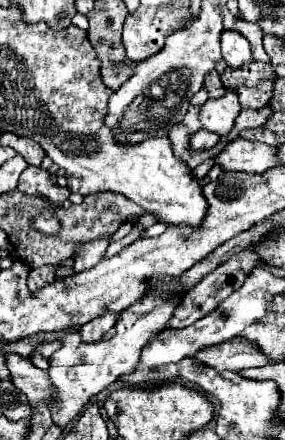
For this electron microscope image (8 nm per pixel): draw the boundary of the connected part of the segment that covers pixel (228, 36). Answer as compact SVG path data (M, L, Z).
M223 30L221 34L221 56L231 68L239 68L245 62L251 62L251 44L245 36L233 30Z

